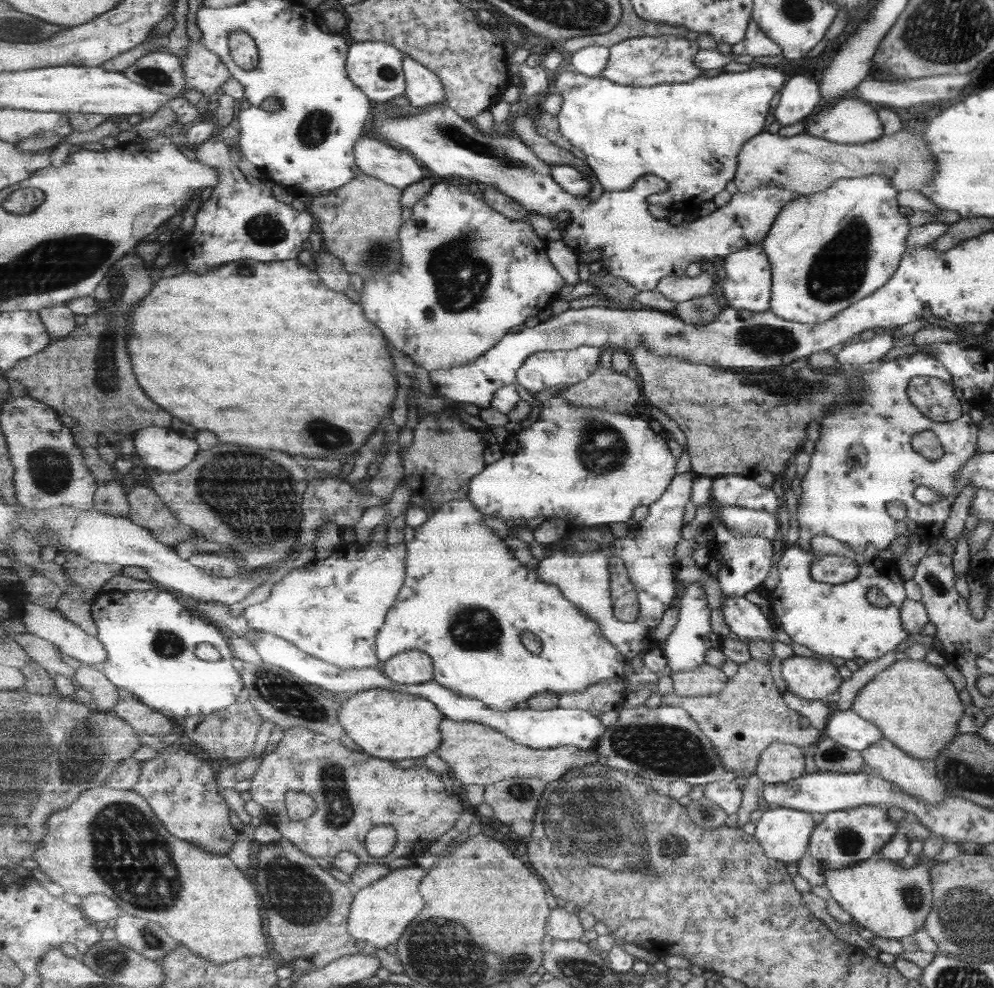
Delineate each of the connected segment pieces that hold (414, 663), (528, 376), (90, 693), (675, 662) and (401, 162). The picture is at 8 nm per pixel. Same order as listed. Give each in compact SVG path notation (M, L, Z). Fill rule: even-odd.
M424 650L402 652L388 660L383 669L385 676L398 685L435 681L435 660Z
M583 345L572 350L544 351L531 356L518 372L518 382L532 394L542 392L547 386L567 384L569 386L581 383L590 378L600 366L602 358L600 347Z
M82 663L77 669L75 683L81 695L87 697L98 709L113 712L120 701L120 690L99 666Z
M702 582L688 583L688 586L681 592L679 605L681 607L680 622L676 625L674 633L668 639L666 645L666 656L669 660L670 676L676 673L692 671L694 668L700 668L707 662L707 652L712 649L722 650L722 639L717 634L712 636L710 628L710 608L706 606L706 596L704 596L704 587Z
M365 135L360 138L356 144L356 157L358 157L358 166L362 172L375 176L388 184L393 184L403 191L406 191L408 186L422 182L426 178L423 164L420 164L414 155L404 149L399 150L392 147L384 141L376 139L375 136Z

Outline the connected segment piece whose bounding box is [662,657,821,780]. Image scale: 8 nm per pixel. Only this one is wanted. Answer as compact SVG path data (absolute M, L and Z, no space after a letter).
M754 657L739 664L738 673L718 695L679 696L672 692L662 700L665 706L687 709L711 738L723 758L724 767L734 770L736 776L746 780L756 773L758 754L770 744L782 742L804 748L815 745L821 739L821 731L806 725L804 718L785 704L773 682L769 665Z

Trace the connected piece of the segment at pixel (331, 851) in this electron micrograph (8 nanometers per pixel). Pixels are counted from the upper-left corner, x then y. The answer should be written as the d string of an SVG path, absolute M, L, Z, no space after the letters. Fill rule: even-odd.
M294 727L285 731L285 738L280 745L271 754L266 754L263 760L262 766L252 779L250 789L252 798L266 808L267 820L280 830L283 838L291 840L313 857L325 858L331 862L344 850L354 852L362 862L380 862L387 865L398 858L413 859L423 856L428 854L432 842L436 842L440 836L448 834L456 827L466 810L466 806L458 796L448 794L446 782L432 769L426 766L400 768L394 761L354 752L346 748L342 742L314 732L308 727ZM292 790L314 796L318 802L319 812L304 821L291 820L287 796ZM382 824L392 824L398 828L398 844L392 854L378 858L370 853L367 838L372 828Z

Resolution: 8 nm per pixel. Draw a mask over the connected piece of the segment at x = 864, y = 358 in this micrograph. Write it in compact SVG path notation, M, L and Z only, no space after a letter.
M888 332L866 336L855 339L836 354L836 360L840 366L844 364L866 364L876 362L892 348L893 338Z

